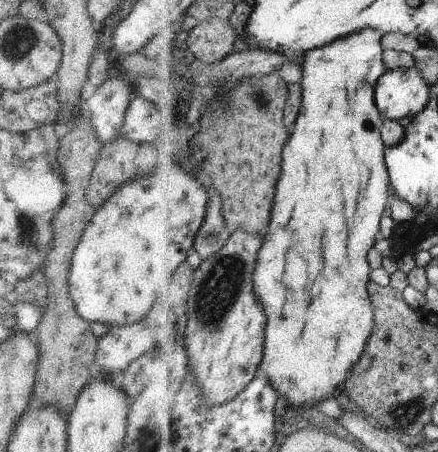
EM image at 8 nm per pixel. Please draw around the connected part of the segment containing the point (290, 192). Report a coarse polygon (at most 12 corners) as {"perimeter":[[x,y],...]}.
{"perimeter":[[381,31],[309,51],[260,374],[341,397],[392,184]]}

